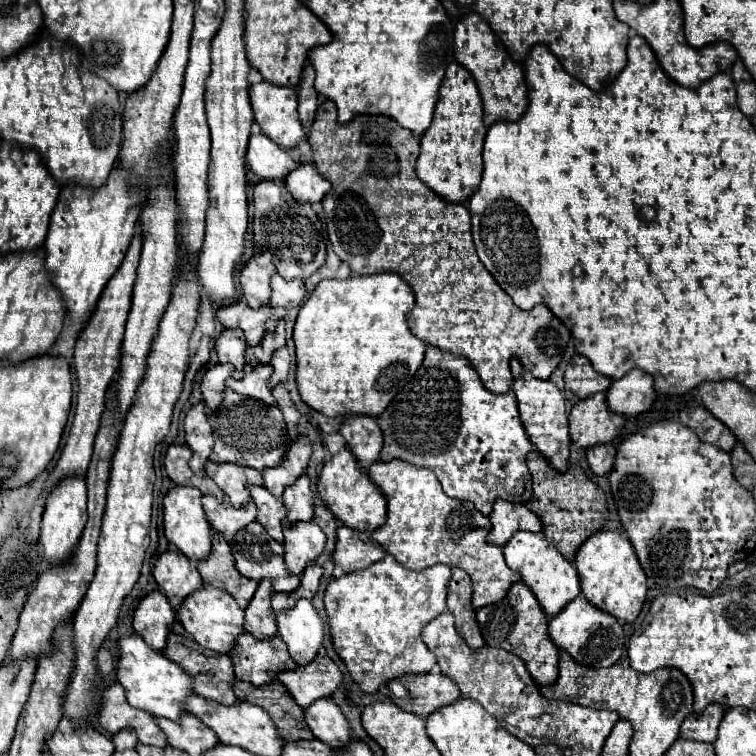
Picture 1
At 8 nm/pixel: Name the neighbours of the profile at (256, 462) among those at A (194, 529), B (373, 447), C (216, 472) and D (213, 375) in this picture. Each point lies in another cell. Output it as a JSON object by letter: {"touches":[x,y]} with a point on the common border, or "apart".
{"A":"apart","B":"apart","C":{"touches":[236,464]},"D":{"touches":[221,402]}}

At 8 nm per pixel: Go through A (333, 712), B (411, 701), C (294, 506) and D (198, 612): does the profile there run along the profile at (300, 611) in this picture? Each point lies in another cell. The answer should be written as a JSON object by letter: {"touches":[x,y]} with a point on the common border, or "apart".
{"A":"apart","B":"apart","C":"apart","D":"apart"}

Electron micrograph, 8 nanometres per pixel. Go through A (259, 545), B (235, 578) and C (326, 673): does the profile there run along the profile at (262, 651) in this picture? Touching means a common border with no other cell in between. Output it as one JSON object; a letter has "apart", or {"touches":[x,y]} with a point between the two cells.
{"A":"apart","B":"apart","C":{"touches":[287,670]}}

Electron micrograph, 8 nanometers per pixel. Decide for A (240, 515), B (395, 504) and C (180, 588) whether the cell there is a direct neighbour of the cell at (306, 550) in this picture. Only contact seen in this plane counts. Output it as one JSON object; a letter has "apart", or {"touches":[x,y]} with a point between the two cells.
{"A":"apart","B":"apart","C":"apart"}

